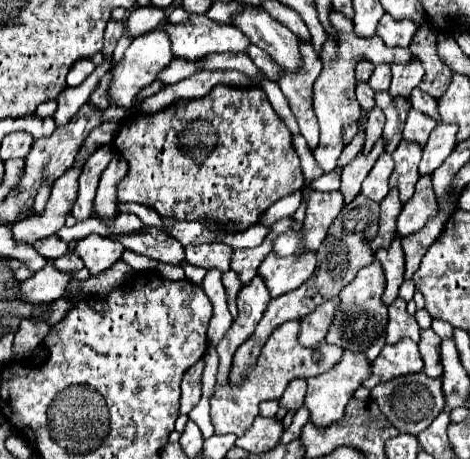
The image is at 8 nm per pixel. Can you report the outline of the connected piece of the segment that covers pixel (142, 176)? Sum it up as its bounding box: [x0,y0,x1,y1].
[115,85,305,231]

